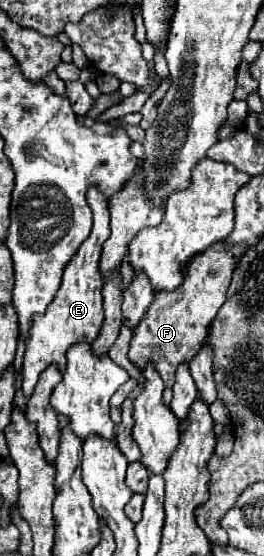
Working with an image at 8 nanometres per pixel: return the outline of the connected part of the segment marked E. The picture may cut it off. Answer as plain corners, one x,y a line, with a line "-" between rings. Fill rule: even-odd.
94,187
88,191
88,205
94,213
92,233
80,245
78,253
72,257
72,263
66,265
60,291
54,297
54,301
48,305
46,313
34,317
30,337
26,341
24,367
22,367
22,391
26,397
30,397
34,393
38,377
48,365
54,363
64,373
68,347
72,347
76,343
92,343
98,337
100,327
102,327
104,313
102,313
102,293
100,291
102,291
104,281
100,277
98,261
100,261
100,253
102,253
102,243
110,235
110,227
108,227
110,211
108,211
108,203
104,201
104,195
98,193

